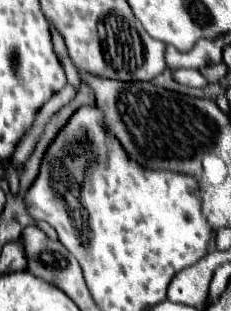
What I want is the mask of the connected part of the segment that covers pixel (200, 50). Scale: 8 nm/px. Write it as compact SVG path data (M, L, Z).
M200 40L190 52L168 50L168 54L170 54L168 66L172 66L172 68L196 68L196 70L204 68L206 64L210 64L208 44L212 44L212 40Z

